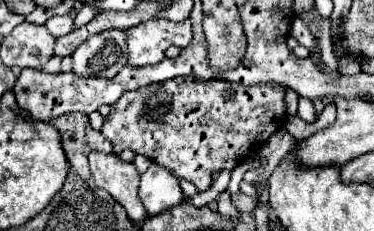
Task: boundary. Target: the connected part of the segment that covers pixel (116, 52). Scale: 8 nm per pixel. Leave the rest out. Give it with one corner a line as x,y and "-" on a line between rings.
105,31
89,37
71,55
73,73
81,77
113,77
127,65
123,31

